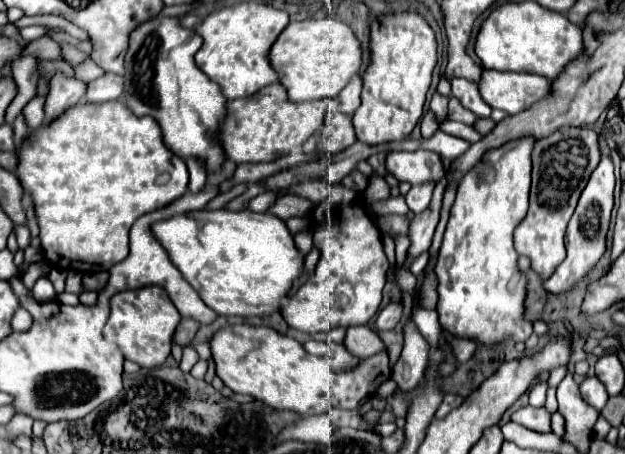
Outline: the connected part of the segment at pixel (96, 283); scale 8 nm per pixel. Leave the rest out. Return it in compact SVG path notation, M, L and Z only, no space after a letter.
M87 273L83 275L83 289L97 291L107 283L107 273Z

